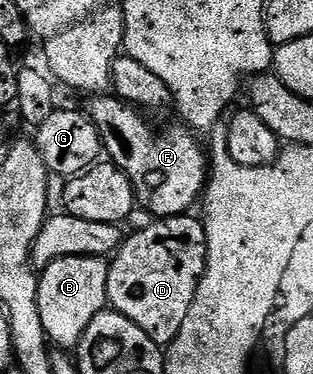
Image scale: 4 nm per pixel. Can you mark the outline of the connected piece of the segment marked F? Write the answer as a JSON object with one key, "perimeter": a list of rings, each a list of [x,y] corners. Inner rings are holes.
{"perimeter":[[[98,95],[91,101],[94,102],[91,103],[90,109],[88,108],[88,116],[100,135],[105,156],[116,168],[124,171],[124,175],[128,175],[128,179],[134,184],[137,204],[141,208],[147,209],[158,219],[189,214],[193,210],[190,208],[197,201],[199,204],[200,198],[205,194],[206,183],[210,176],[208,156],[206,157],[205,151],[202,150],[201,143],[194,138],[197,136],[181,124],[179,124],[180,126],[174,125],[171,129],[164,130],[163,133],[157,133],[142,118],[145,116],[135,106],[125,101],[119,101],[114,95]]]}

